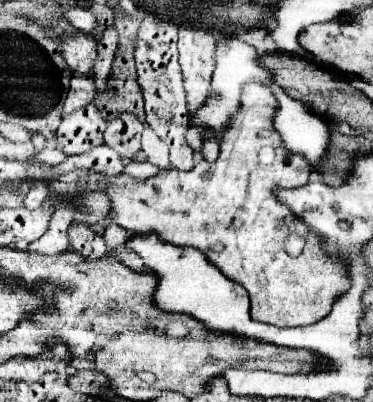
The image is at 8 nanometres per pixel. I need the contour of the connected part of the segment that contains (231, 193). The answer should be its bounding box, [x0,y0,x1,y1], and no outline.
[46,81,350,327]

